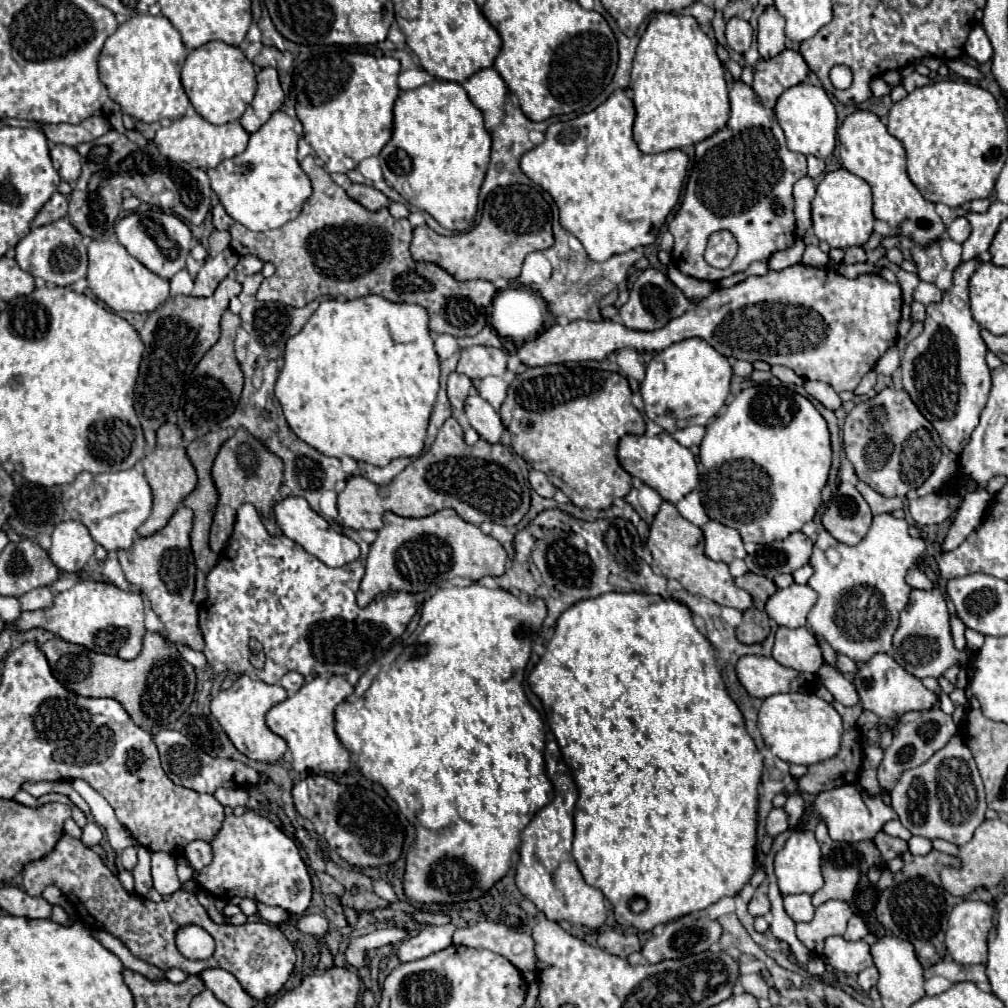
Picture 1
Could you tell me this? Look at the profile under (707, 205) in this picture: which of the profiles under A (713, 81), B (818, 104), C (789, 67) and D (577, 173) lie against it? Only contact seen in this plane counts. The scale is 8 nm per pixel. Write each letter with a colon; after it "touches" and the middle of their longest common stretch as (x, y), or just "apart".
A: touches (729, 105)
B: touches (784, 136)
C: touches (760, 100)
D: touches (672, 213)

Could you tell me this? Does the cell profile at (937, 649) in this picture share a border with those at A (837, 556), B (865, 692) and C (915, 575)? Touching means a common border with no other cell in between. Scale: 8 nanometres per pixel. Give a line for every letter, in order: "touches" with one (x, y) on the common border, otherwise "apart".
A: touches (897, 620)
B: touches (903, 668)
C: touches (923, 588)

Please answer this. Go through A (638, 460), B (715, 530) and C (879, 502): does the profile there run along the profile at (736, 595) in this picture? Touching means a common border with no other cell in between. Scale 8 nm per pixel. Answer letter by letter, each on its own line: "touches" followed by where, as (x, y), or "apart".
A: touches (670, 502)
B: touches (706, 554)
C: apart

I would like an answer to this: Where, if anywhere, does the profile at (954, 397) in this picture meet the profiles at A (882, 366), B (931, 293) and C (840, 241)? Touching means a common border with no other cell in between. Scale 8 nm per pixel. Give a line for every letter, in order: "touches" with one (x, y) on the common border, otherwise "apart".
A: touches (899, 358)
B: touches (936, 302)
C: apart

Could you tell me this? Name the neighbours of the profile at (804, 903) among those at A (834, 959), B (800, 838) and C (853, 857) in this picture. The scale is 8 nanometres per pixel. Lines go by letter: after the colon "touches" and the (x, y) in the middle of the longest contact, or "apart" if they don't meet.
A: apart
B: touches (798, 893)
C: touches (812, 903)

